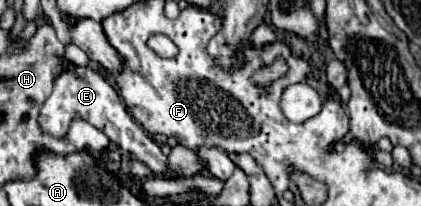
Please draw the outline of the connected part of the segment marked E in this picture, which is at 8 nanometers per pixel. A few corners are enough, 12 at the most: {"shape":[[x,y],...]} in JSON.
{"shape":[[77,66],[41,108],[43,134],[65,138],[75,118],[103,130],[153,172],[159,144],[129,116],[115,88]]}

